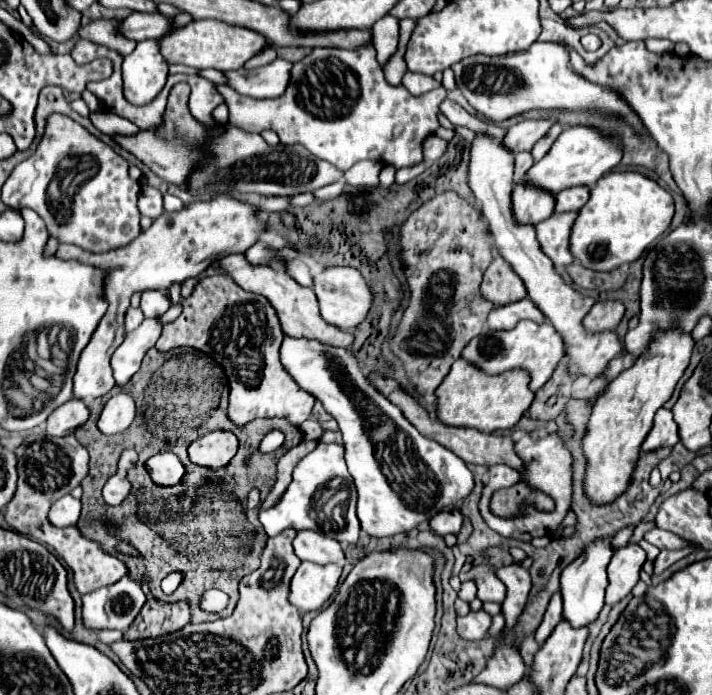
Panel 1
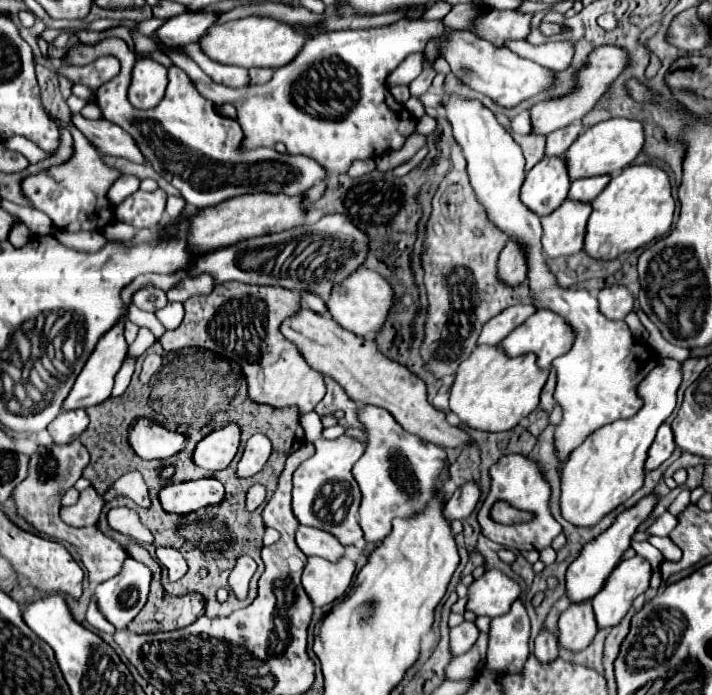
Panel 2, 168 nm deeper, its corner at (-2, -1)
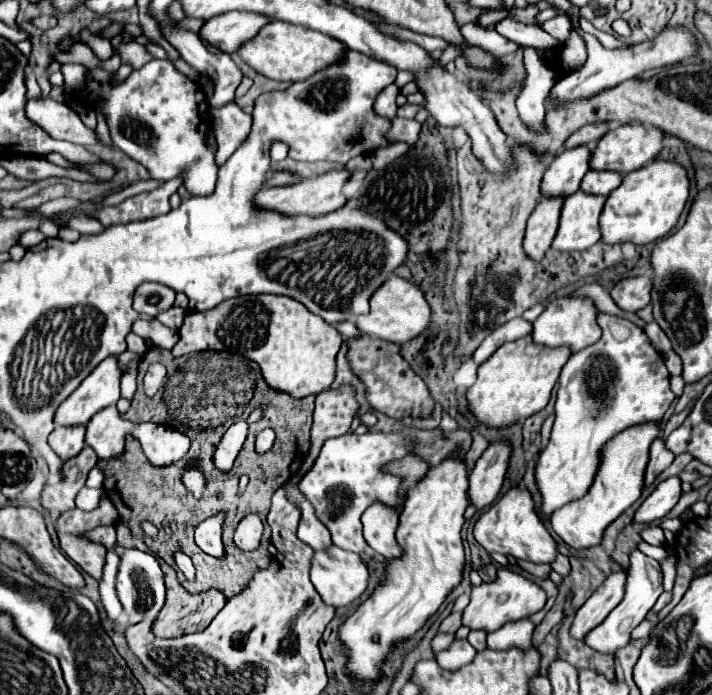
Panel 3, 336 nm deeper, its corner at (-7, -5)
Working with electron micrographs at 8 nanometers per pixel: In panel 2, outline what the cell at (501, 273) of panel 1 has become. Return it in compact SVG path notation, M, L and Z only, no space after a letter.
M509 239L505 249L499 255L499 279L507 281L509 285L519 285L527 277L527 259L523 247Z

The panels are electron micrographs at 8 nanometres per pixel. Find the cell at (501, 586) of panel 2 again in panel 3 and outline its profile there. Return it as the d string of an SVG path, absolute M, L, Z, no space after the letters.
M498 569L498 577L492 583L482 583L478 587L472 587L470 603L462 613L462 623L468 625L470 629L486 629L496 631L508 621L524 619L536 611L540 611L546 603L546 593L542 587L538 587L534 581L526 579L520 573L514 573L510 569Z

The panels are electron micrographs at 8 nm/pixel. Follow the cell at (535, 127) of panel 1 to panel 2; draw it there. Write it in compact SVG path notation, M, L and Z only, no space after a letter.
M601 45L595 47L589 55L585 65L575 73L575 89L563 97L555 97L555 99L545 99L539 101L531 107L531 121L533 121L533 133L541 133L541 135L549 135L555 129L567 127L579 119L583 119L583 115L587 115L595 103L609 91L611 83L623 73L623 69L627 67L629 61L629 53L617 45Z

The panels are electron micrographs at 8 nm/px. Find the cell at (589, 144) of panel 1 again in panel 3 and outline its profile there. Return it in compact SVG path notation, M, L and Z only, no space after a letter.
M620 125L614 131L608 131L594 147L590 157L592 171L616 171L620 175L628 175L634 169L640 169L644 163L654 159L662 151L662 131L646 129L642 125Z

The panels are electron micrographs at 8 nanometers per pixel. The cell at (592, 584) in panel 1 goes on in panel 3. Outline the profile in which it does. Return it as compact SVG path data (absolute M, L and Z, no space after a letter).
M670 477L666 481L662 481L652 493L650 497L646 497L646 501L638 507L636 515L634 515L634 523L652 523L656 519L662 519L668 515L668 511L678 503L682 489L680 489L680 479L678 477Z

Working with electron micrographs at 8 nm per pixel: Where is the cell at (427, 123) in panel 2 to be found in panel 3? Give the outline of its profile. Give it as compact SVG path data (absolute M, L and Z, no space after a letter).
M396 117L394 119L394 125L392 125L390 133L388 133L388 139L392 143L404 141L404 143L412 145L418 139L420 129L422 129L422 125L416 119L400 119L400 117Z

